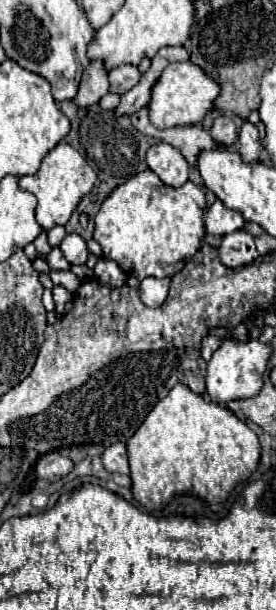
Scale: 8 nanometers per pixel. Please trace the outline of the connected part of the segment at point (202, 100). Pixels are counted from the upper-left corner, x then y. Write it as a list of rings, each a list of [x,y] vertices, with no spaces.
[[[190,61],[170,63],[152,87],[148,101],[148,117],[152,125],[158,129],[196,125],[208,111],[212,111],[212,103],[218,93],[220,93],[218,83],[212,81],[208,75],[204,75],[204,71],[200,71],[200,67],[196,67],[194,63]]]

